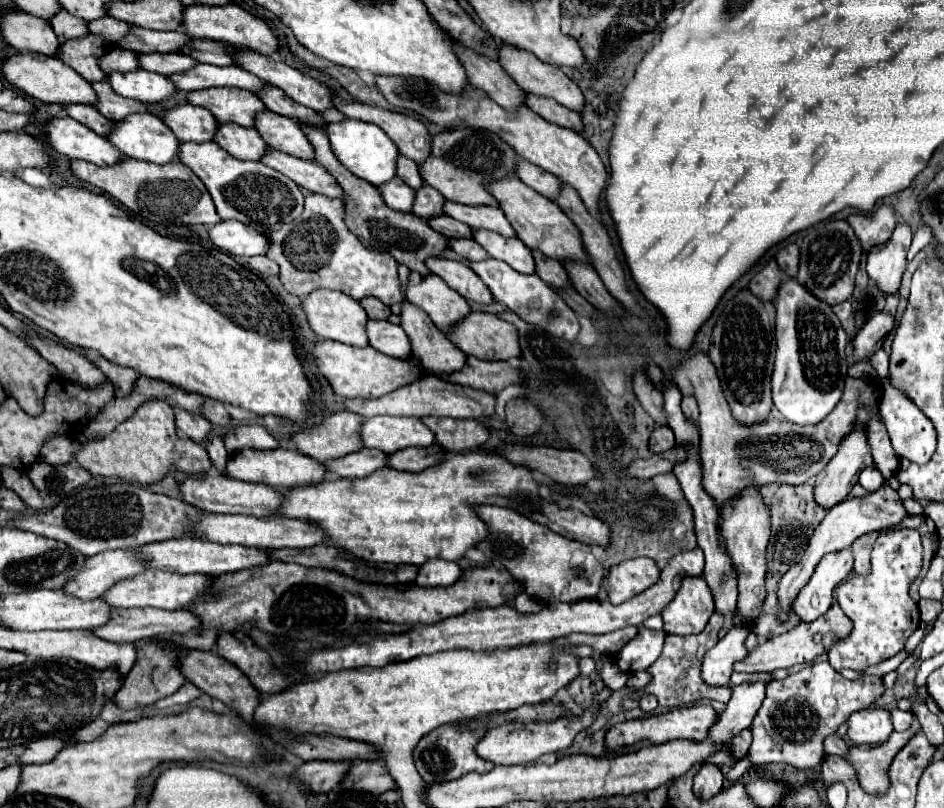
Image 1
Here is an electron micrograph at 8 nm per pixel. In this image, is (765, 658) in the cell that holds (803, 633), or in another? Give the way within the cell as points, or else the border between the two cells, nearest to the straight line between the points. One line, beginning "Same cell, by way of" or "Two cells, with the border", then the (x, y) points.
Same cell, by way of (788, 650)

